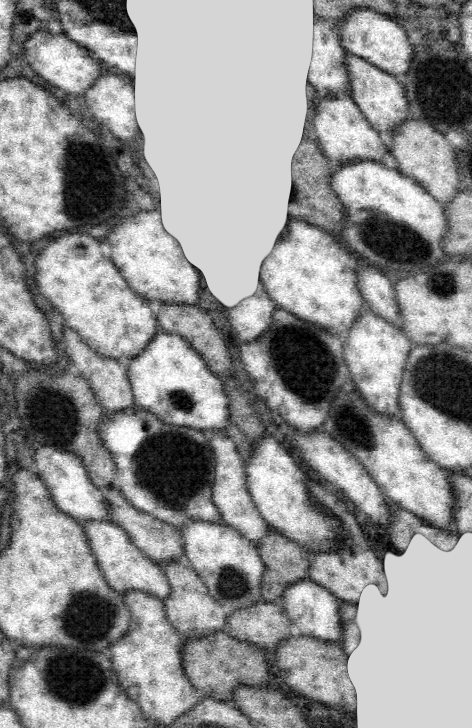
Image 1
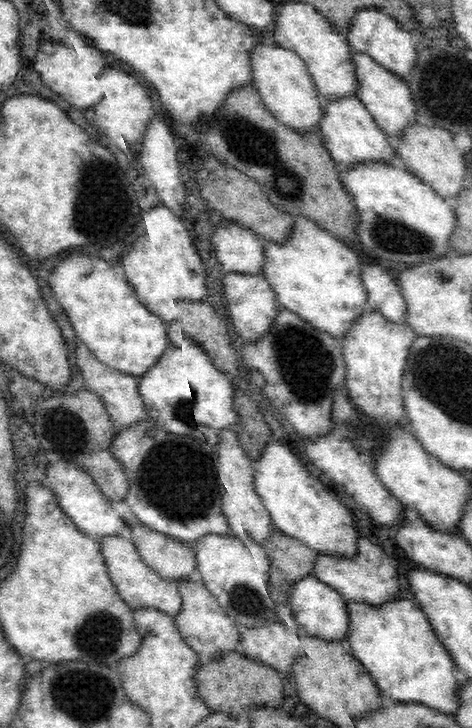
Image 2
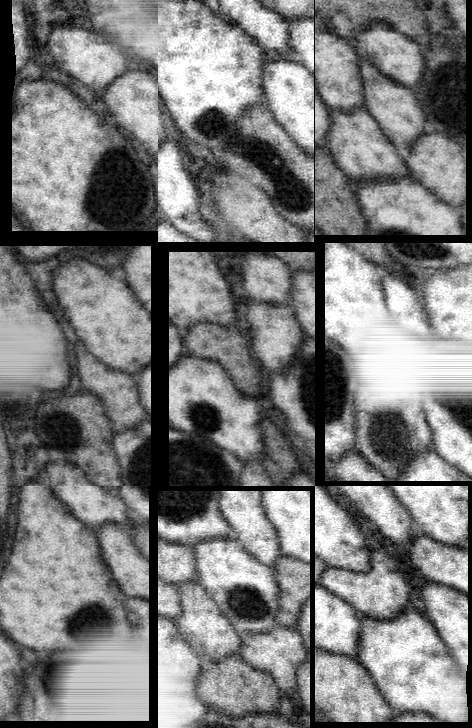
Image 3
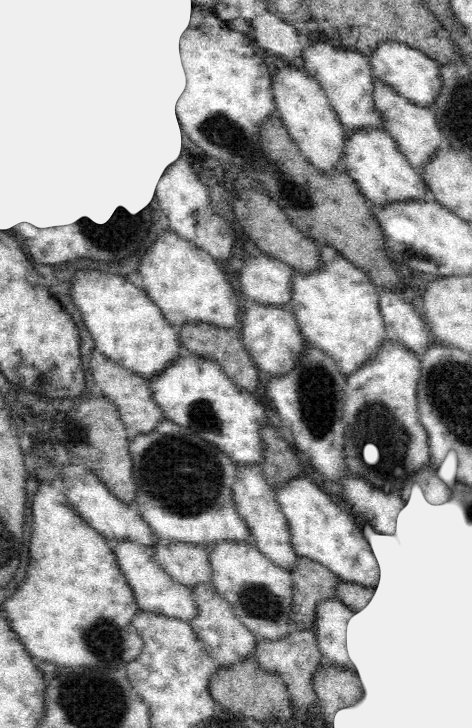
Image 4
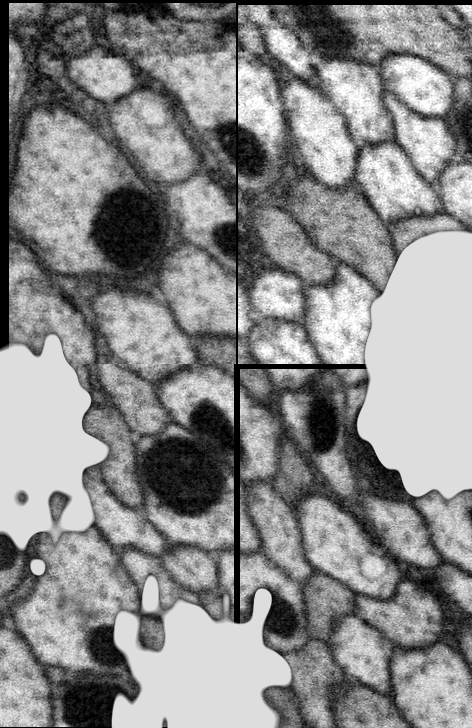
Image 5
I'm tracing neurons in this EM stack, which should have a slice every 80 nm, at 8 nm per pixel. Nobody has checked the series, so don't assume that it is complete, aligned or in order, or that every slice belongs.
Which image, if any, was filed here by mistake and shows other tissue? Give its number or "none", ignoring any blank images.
none

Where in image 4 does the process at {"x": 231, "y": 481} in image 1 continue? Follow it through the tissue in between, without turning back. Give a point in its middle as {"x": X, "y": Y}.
{"x": 254, "y": 499}

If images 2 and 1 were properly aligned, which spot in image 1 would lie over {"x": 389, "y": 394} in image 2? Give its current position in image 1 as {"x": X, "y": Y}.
{"x": 393, "y": 403}

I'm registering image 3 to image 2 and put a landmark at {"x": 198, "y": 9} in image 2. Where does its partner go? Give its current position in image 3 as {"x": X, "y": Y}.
{"x": 200, "y": 16}

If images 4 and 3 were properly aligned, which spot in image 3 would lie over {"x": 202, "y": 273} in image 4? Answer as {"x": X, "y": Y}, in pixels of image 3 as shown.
{"x": 214, "y": 282}

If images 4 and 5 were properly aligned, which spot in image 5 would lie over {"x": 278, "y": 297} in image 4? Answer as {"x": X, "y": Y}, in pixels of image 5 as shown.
{"x": 280, "y": 301}

